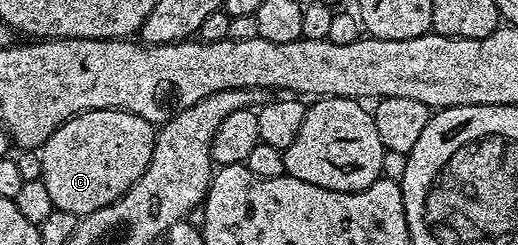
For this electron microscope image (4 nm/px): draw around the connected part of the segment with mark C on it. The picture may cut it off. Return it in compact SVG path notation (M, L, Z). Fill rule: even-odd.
M102 109L75 115L45 141L40 151L43 181L50 193L53 208L83 217L122 198L136 184L138 177L142 177L142 173L148 170L155 144L156 131L153 124L129 111Z

